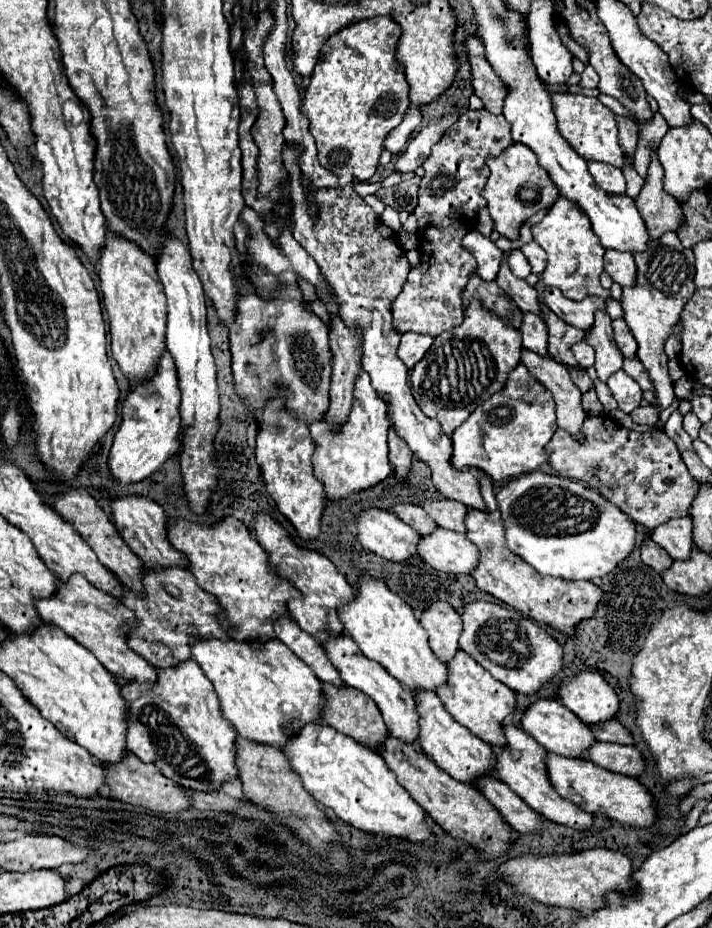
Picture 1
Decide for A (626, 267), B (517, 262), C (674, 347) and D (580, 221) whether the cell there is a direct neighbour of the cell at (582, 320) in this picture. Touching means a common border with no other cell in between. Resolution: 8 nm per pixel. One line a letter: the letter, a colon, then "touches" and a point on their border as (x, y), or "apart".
A: apart
B: apart
C: apart
D: touches (573, 298)

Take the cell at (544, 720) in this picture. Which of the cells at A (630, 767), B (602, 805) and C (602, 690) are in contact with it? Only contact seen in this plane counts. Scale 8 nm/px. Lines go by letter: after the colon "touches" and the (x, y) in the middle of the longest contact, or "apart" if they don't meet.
A: touches (587, 748)
B: touches (562, 755)
C: touches (572, 712)

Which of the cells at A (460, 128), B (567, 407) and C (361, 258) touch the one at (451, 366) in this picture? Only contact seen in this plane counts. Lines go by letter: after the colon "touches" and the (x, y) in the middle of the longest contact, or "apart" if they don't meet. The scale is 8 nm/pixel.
A: touches (455, 326)
B: touches (519, 355)
C: touches (426, 414)

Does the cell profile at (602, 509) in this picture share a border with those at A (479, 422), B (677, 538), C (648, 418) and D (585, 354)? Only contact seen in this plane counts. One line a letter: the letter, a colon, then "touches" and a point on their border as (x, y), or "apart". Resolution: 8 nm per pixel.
A: touches (521, 474)
B: apart
C: apart
D: apart

